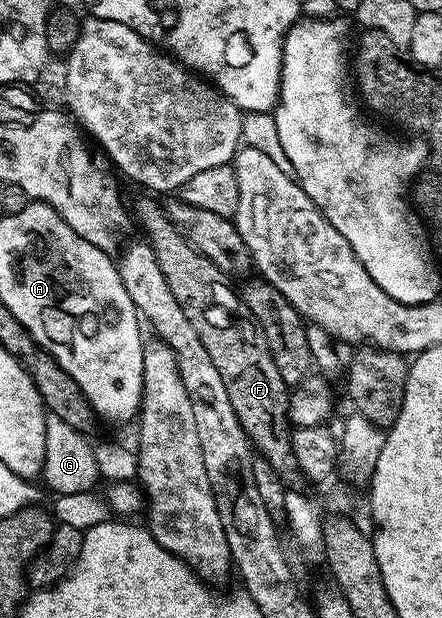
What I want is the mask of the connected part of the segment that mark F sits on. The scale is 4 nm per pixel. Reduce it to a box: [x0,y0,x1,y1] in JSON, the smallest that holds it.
[132,196,304,486]

